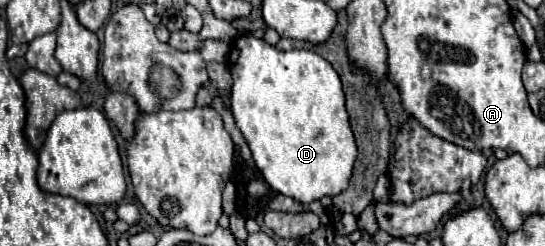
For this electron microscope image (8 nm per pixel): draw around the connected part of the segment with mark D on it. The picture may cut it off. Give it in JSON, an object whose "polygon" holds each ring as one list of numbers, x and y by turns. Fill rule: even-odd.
{"polygon":[[240,35,226,63,234,79,232,115,266,183,300,203,342,193,358,151,334,67,314,51,278,51,254,35]]}

